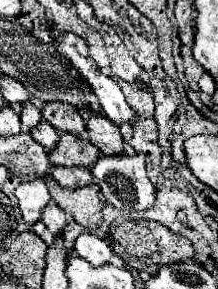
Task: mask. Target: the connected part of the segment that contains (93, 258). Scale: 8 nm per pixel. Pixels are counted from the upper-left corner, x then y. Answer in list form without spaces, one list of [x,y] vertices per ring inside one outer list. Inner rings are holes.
[[[84,233],[84,235],[80,235],[80,237],[76,239],[76,243],[74,243],[74,251],[76,251],[82,259],[86,259],[92,267],[102,267],[102,265],[110,263],[110,259],[114,257],[112,247],[110,247],[104,239],[96,237],[94,233]]]

